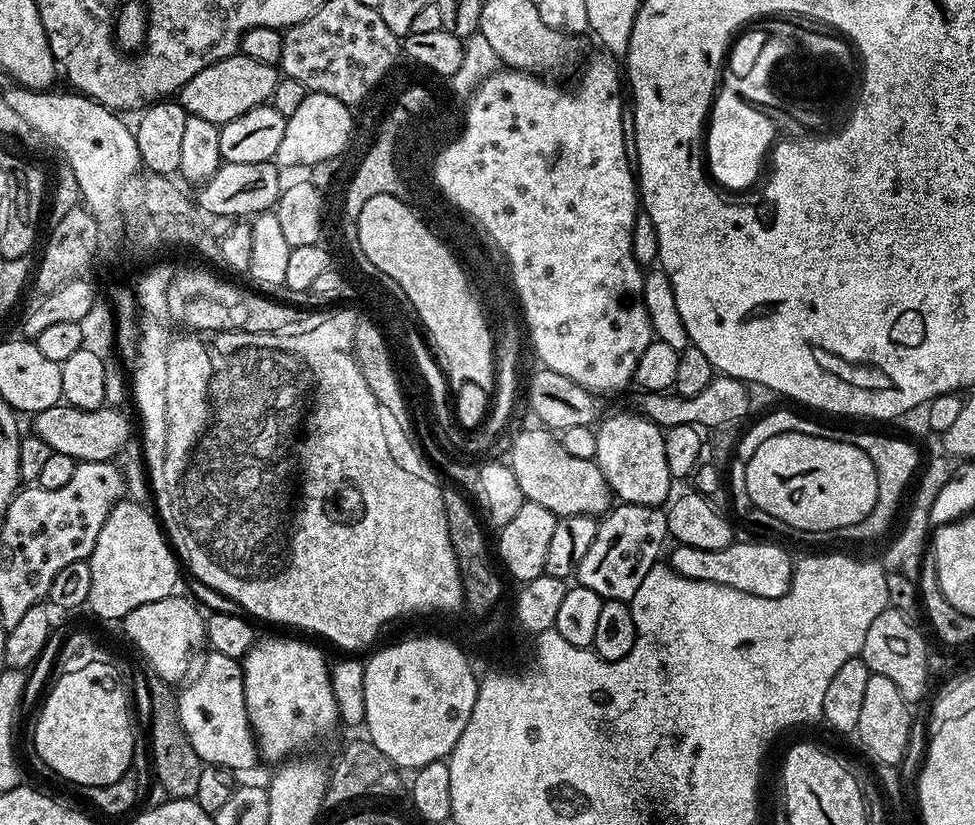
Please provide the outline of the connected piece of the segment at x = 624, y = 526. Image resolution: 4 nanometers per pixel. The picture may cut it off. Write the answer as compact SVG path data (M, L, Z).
M617 503L597 523L594 542L576 567L575 583L586 586L586 590L594 590L594 594L601 596L604 601L631 602L634 594L638 594L638 586L643 585L646 574L657 567L659 560L656 559L660 551L662 556L664 540L668 539L668 513L663 507Z

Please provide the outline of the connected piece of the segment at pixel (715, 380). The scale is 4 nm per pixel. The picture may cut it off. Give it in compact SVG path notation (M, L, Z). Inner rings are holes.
M713 375L712 381L700 394L678 396L668 392L640 392L637 395L635 411L647 420L652 420L667 430L683 424L694 424L701 429L720 428L723 424L732 424L748 412L748 392L745 381L735 380L732 376Z

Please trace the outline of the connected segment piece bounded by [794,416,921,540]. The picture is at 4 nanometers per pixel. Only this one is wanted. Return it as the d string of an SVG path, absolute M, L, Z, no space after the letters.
M800 416L794 420L795 431L802 428L812 428L812 436L821 436L831 440L844 440L848 444L858 446L874 462L876 473L878 474L878 498L874 502L874 510L849 528L841 528L838 536L844 540L876 540L892 524L892 519L896 516L896 507L900 504L900 499L904 496L904 491L913 483L918 469L921 467L920 456L916 453L916 448L908 440L899 440L896 436L875 436L872 432L848 432L844 433L840 428L831 428L828 424L823 424L818 418L812 416Z

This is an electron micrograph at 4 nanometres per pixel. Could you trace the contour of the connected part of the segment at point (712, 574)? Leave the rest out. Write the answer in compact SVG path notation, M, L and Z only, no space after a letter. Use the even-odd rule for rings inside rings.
M744 540L728 544L722 550L698 550L698 546L676 544L673 552L667 553L667 563L673 572L682 578L690 578L698 582L714 582L718 586L730 586L734 590L742 590L746 594L754 594L758 598L782 598L790 590L794 556L791 556L780 544L763 544L760 540Z

